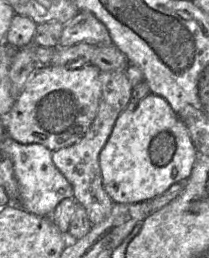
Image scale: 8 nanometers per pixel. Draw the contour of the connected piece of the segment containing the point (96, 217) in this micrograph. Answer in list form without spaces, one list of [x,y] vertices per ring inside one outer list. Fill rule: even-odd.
[[[126,69],[101,71],[100,81],[102,95],[99,107],[87,132],[75,144],[58,151],[52,151],[52,161],[55,167],[71,184],[74,193],[73,198],[76,203],[85,208],[92,225],[97,225],[109,217],[114,206],[113,201],[103,187],[99,155],[111,135],[118,116],[131,101],[133,89],[126,76]]]

